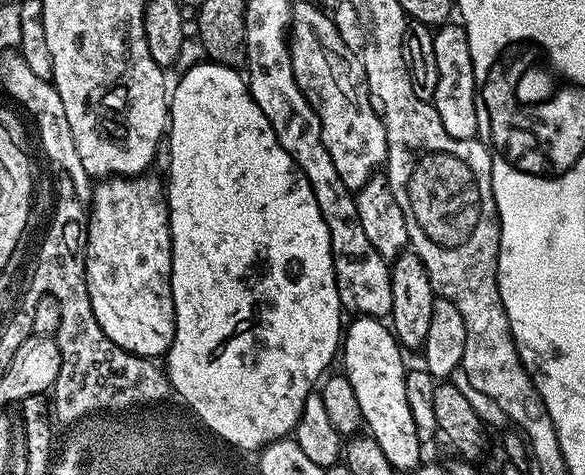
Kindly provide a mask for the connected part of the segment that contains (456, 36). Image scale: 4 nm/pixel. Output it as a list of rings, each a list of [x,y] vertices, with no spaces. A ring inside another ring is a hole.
[[[447,22],[434,32],[432,42],[436,54],[436,94],[433,106],[444,122],[444,130],[457,140],[473,140],[478,136],[478,119],[476,118],[476,78],[472,50],[468,46],[468,34],[461,23]]]

